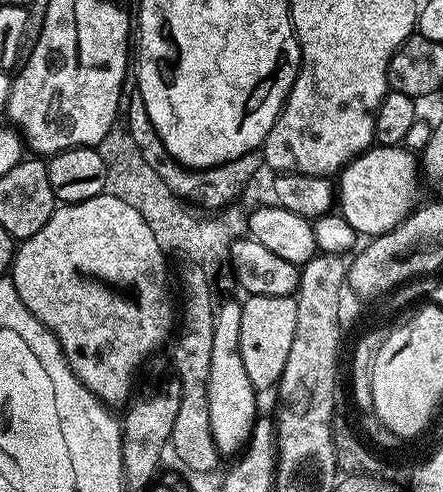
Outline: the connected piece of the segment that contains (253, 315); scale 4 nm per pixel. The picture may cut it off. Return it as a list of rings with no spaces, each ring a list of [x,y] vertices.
[[[251,296],[242,300],[240,314],[240,358],[244,360],[244,371],[248,374],[248,382],[252,382],[255,390],[273,389],[284,374],[285,362],[296,337],[297,302],[294,296]]]

